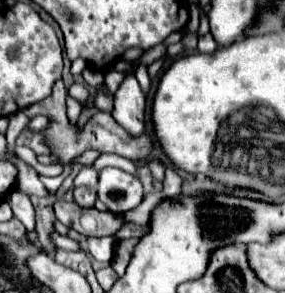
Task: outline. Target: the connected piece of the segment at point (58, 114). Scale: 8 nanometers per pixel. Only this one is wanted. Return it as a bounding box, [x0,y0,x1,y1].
[25,81,156,163]

